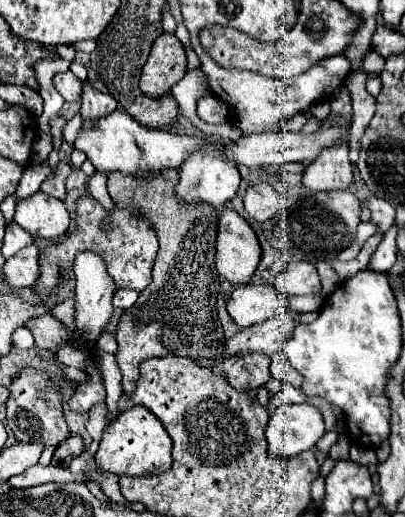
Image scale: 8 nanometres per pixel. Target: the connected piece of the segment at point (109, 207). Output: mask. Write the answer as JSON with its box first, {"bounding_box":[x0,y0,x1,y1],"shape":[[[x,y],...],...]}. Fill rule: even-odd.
{"bounding_box":[89,173,115,215],"shape":[[[95,173],[91,179],[89,179],[89,191],[91,191],[91,195],[103,205],[103,209],[107,211],[107,215],[111,215],[111,211],[115,211],[115,203],[111,201],[111,197],[107,195],[107,187],[105,187],[105,179],[107,175],[103,175],[103,173]]]}

